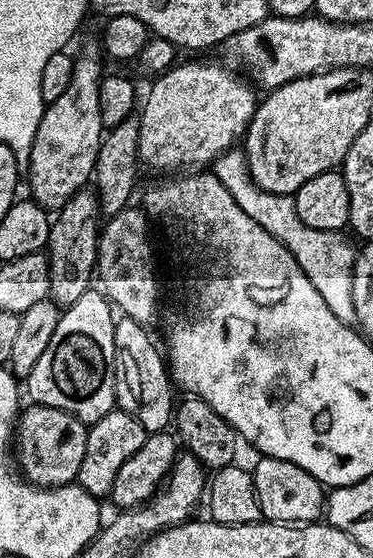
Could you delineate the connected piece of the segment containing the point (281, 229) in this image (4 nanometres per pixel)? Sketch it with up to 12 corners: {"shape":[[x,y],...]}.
{"shape":[[239,148],[214,176],[234,203],[292,252],[326,307],[357,324],[343,232],[306,227],[295,200],[262,191]]}

